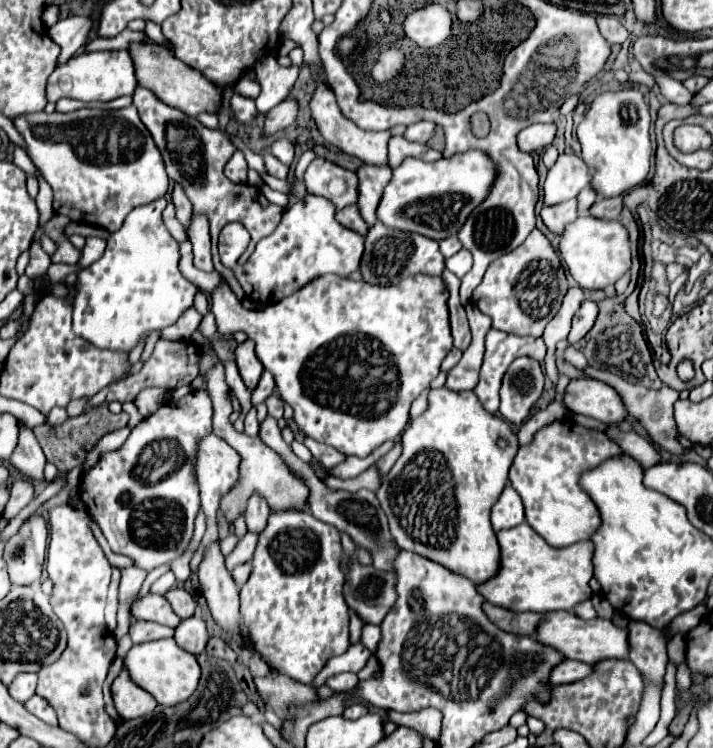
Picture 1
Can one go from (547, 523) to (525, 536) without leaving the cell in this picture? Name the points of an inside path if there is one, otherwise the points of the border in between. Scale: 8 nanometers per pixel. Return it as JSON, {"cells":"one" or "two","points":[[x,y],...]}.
{"cells":"two","points":[[525,521],[532,527],[532,530],[535,530],[550,546],[556,548],[563,548],[575,544],[576,542],[581,542],[590,539]]}

